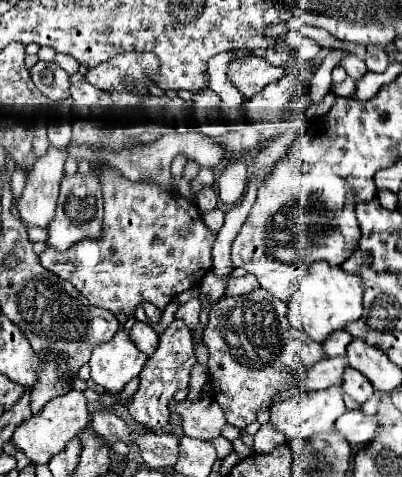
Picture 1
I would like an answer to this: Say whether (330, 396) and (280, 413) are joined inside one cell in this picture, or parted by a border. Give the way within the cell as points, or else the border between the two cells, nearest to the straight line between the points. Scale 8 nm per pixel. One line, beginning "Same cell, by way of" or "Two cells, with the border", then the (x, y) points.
Same cell, by way of (319, 400)

